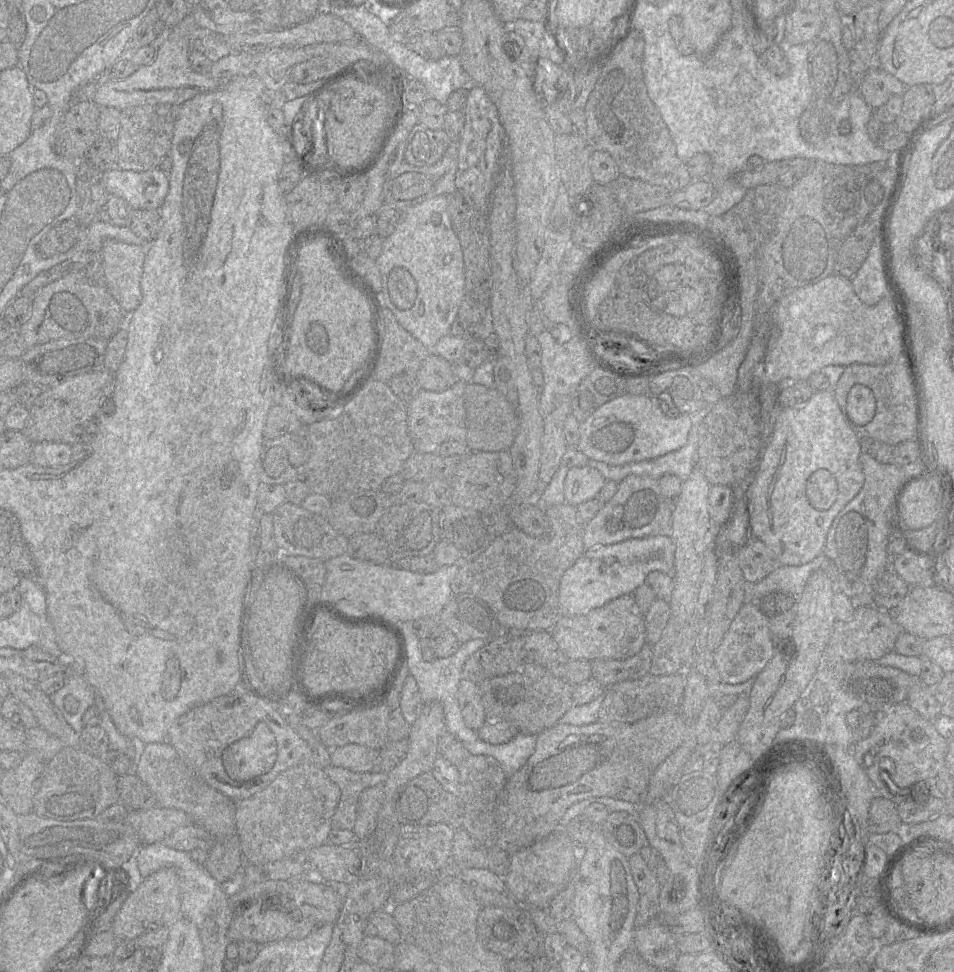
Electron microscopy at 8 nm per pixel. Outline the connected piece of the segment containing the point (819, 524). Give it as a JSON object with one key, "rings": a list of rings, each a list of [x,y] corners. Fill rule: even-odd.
{"rings":[[[834,390],[815,392],[803,407],[781,407],[779,409],[772,436],[763,448],[757,468],[745,485],[752,536],[763,541],[777,556],[781,565],[800,566],[823,555],[828,532],[833,521],[842,509],[860,492],[865,482],[865,475],[859,463],[862,454],[860,437],[850,427],[835,398]]]}

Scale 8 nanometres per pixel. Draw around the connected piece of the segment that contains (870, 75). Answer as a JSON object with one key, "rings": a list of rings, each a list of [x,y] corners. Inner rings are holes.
{"rings":[[[872,66],[859,86],[859,93],[870,108],[876,110],[892,95],[903,95],[906,89],[907,86],[895,76],[878,66]]]}

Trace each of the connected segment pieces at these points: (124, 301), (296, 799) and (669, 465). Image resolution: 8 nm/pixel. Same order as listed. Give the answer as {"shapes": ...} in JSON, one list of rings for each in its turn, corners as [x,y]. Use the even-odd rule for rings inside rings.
{"shapes":[[[[108,239],[100,250],[105,285],[126,314],[132,313],[142,300],[140,282],[147,245]]],[[[306,763],[287,769],[264,790],[237,802],[236,830],[240,839],[245,864],[263,865],[281,860],[328,842],[331,818],[339,804],[341,790],[330,780],[325,769]]],[[[711,406],[701,409],[691,416],[692,426],[686,444],[679,450],[664,456],[624,465],[610,465],[590,459],[588,465],[597,469],[607,480],[620,483],[629,475],[640,475],[660,479],[665,475],[675,475],[682,482],[686,481],[698,463],[699,427],[711,411]]]]}

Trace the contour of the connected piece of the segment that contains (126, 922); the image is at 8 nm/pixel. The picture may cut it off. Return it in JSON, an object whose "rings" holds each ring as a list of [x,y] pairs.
{"rings":[[[162,868],[145,877],[116,913],[111,931],[118,941],[136,940],[151,929],[169,926],[181,916],[179,877],[174,868]]]}

